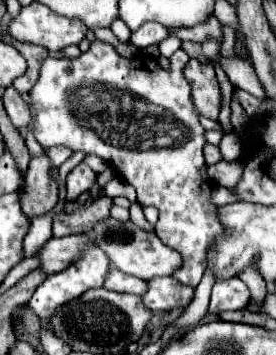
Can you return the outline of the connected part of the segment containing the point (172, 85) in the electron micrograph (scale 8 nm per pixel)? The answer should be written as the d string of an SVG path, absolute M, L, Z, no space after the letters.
M95 41L95 43L91 43L89 51L81 53L77 59L51 59L51 57L45 59L43 67L41 67L41 77L35 83L33 91L29 93L29 99L31 99L31 105L35 109L35 137L45 149L49 149L53 145L65 145L73 151L83 151L87 155L97 155L97 157L105 159L115 169L117 175L121 175L127 183L131 183L135 187L139 205L153 205L159 209L159 221L155 225L157 237L165 245L169 245L171 249L175 249L183 255L183 267L181 267L181 271L175 273L175 279L179 279L183 285L197 287L201 277L203 277L203 271L207 269L207 251L215 243L215 237L221 235L221 221L217 219L217 205L211 203L211 191L215 189L215 185L207 175L207 163L203 157L203 145L207 143L205 141L205 129L199 123L199 113L197 113L193 99L191 99L191 85L187 83L187 79L183 75L183 67L187 65L187 61L189 61L189 55L183 49L179 49L177 53L173 53L169 57L169 69L163 69L157 59L153 59L153 65L149 63L149 57L145 57L145 55L137 55L137 59L125 59L109 43Z

